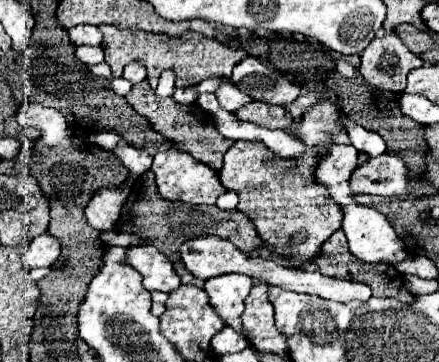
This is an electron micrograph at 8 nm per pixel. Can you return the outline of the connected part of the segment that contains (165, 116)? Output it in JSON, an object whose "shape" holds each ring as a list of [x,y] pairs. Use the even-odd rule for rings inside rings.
{"shape":[[[142,80],[138,84],[132,86],[130,94],[126,96],[128,104],[134,106],[142,116],[146,116],[152,124],[152,128],[160,134],[164,134],[168,140],[176,142],[176,148],[182,150],[182,152],[190,152],[196,160],[202,160],[204,164],[208,164],[210,168],[214,170],[220,170],[222,168],[222,156],[224,152],[232,146],[230,138],[224,138],[216,124],[214,124],[214,118],[204,112],[198,104],[176,104],[172,98],[160,98],[156,96],[156,92],[150,88],[148,80]]]}

